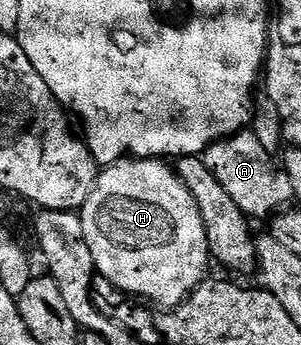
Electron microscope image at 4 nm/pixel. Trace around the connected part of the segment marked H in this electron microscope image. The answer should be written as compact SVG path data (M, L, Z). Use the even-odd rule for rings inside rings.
M122 159L102 168L97 174L97 182L91 191L91 195L87 199L87 203L79 210L81 226L83 227L83 235L87 247L91 251L91 259L93 260L93 268L102 277L106 277L117 289L123 290L125 293L134 293L137 297L143 297L147 301L160 303L165 307L176 307L201 284L206 280L205 273L211 266L211 254L209 251L209 240L207 239L207 231L203 215L199 211L199 207L191 191L187 189L183 183L183 179L177 173L176 168L172 164L166 163L161 159Z

